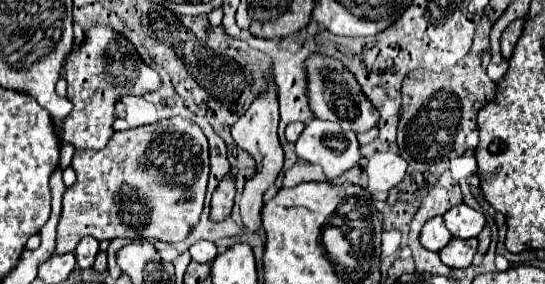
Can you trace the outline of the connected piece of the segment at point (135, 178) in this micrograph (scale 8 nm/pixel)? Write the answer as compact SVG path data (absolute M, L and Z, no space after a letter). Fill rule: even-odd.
M160 120L152 126L114 132L104 150L76 150L72 168L76 170L78 180L64 194L64 208L56 234L56 254L74 252L84 236L94 236L98 240L144 238L182 242L198 224L204 208L210 172L208 140L192 120ZM154 140L160 140L160 148L164 146L162 164L174 164L174 182L160 180L158 170L148 166L154 164L150 158L150 144ZM122 184L132 186L138 192L140 202L120 202L124 196Z

